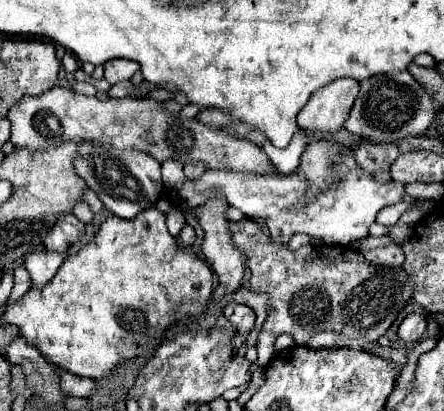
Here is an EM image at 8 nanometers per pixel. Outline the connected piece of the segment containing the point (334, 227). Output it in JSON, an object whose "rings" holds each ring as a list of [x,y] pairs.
{"rings":[[[346,152],[340,162],[336,164],[336,176],[340,178],[340,184],[336,184],[334,188],[322,192],[318,198],[310,200],[310,204],[306,204],[302,210],[294,210],[294,204],[304,196],[306,192],[306,178],[302,178],[300,174],[290,174],[290,176],[254,176],[254,174],[240,174],[240,172],[214,172],[214,170],[206,170],[204,176],[200,180],[186,180],[186,184],[178,190],[178,198],[172,196],[174,200],[178,200],[178,206],[182,210],[188,210],[188,208],[194,208],[194,206],[200,206],[204,204],[212,194],[222,194],[222,198],[238,208],[240,212],[244,212],[246,218],[254,218],[254,220],[262,220],[270,234],[272,234],[272,240],[278,242],[278,244],[288,244],[290,238],[294,234],[308,234],[310,238],[316,238],[324,244],[338,244],[338,246],[346,246],[348,242],[352,240],[358,240],[358,238],[364,238],[368,236],[368,228],[374,224],[376,220],[376,214],[384,208],[384,206],[390,206],[390,204],[396,204],[404,198],[404,186],[390,180],[386,184],[380,184],[376,182],[368,172],[364,172],[356,162],[354,162],[354,156],[352,152]]]}

